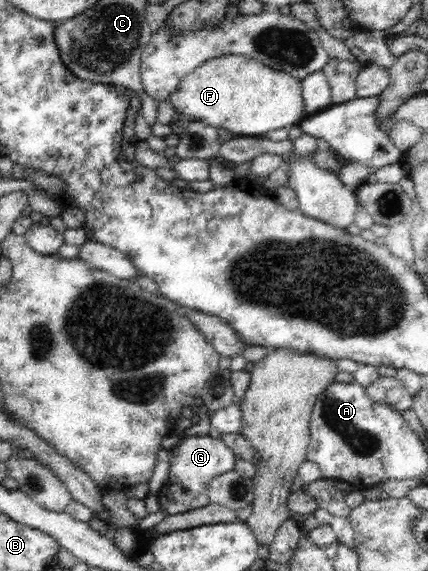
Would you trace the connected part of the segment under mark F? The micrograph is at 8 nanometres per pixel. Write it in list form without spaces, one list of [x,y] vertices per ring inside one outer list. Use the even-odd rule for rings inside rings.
[[[230,54],[205,61],[182,77],[168,101],[175,112],[190,121],[223,127],[236,136],[264,137],[268,131],[289,128],[306,117],[301,81],[246,55]]]

